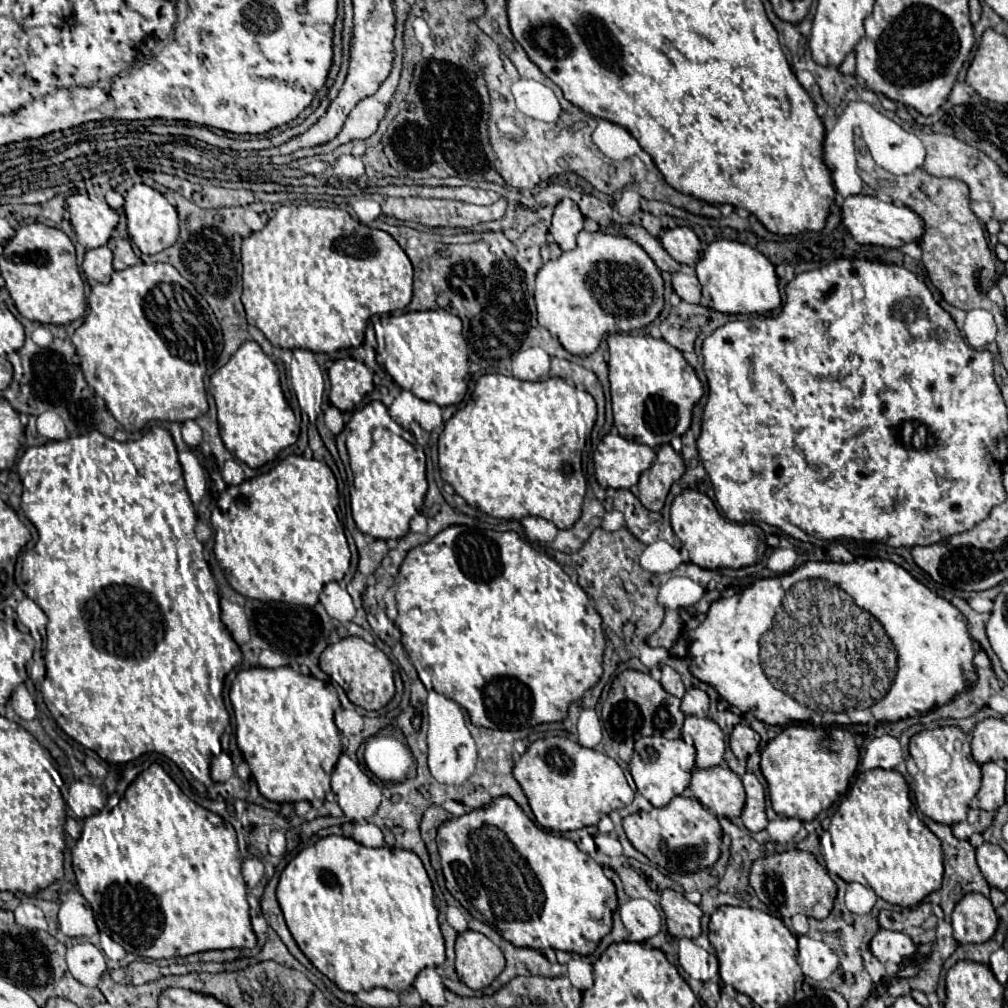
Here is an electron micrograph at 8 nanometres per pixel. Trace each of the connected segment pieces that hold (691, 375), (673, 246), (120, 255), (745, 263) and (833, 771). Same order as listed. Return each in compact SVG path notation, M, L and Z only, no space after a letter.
M611 334L607 344L611 356L611 404L619 434L651 448L659 448L671 442L671 438L683 436L691 426L693 408L703 396L703 386L683 354L663 340L637 334Z
M677 226L677 228L665 230L665 234L661 236L661 244L679 264L695 266L695 262L699 260L701 242L695 236L695 232L689 230L687 226Z
M111 238L107 246L111 248L111 252L113 252L113 256L115 256L115 258L113 258L113 268L115 268L115 270L123 270L123 268L133 266L133 264L139 262L139 258L135 256L135 252L133 252L133 248L131 248L131 244L129 244L127 240Z
M717 240L707 246L695 266L709 308L723 314L767 314L781 306L775 266L757 250L733 240Z
M787 726L775 740L771 740L761 752L761 772L769 786L769 800L777 814L813 820L821 810L827 810L849 788L849 780L859 764L859 746L855 736L843 726Z

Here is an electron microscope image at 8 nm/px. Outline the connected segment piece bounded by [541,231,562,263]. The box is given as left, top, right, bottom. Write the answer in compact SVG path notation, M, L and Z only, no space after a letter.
M549 231L546 236L545 244L541 246L541 249L542 248L543 248L543 256L545 256L545 258L541 256L543 263L547 262L548 260L557 259L562 254L562 250L555 243Z

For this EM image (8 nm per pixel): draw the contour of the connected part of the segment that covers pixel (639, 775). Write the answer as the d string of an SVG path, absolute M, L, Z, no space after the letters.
M647 736L635 742L635 754L629 764L637 790L655 806L663 808L671 798L679 796L691 782L691 770L695 766L695 748L685 744L683 738L667 740L663 736Z

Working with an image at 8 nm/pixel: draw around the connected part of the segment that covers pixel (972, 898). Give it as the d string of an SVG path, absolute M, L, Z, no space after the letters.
M967 894L967 898L961 898L957 902L951 914L951 924L953 936L959 944L979 944L993 938L999 924L999 916L987 896Z

